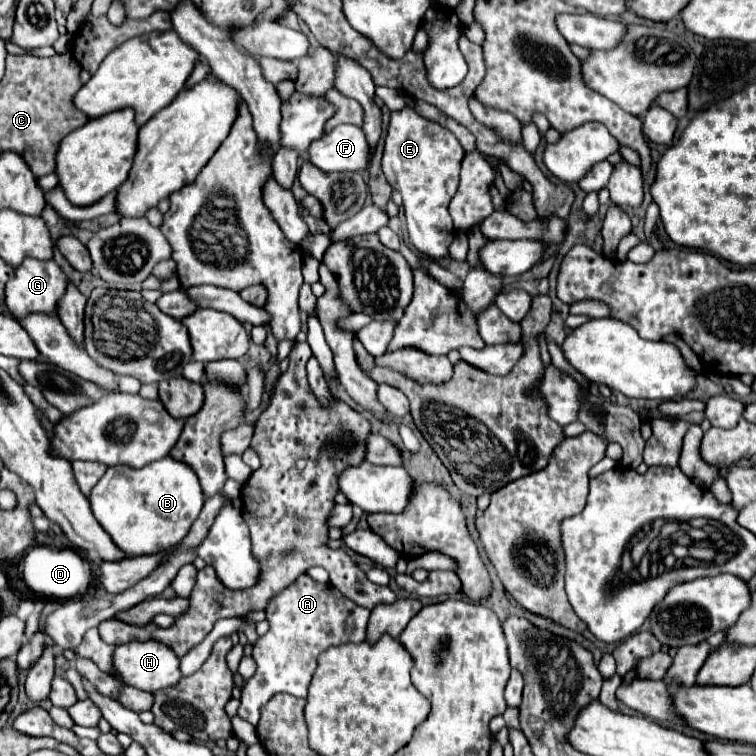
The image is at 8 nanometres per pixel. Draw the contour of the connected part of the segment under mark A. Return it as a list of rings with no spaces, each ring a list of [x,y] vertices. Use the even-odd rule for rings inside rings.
[[[301,574],[291,586],[287,586],[281,594],[273,598],[267,606],[267,620],[271,624],[269,632],[261,638],[257,638],[255,648],[253,648],[253,658],[257,662],[257,672],[253,678],[249,678],[247,686],[241,692],[241,706],[239,706],[239,716],[251,724],[259,722],[259,710],[261,706],[277,692],[287,692],[299,698],[307,698],[307,688],[311,684],[313,672],[317,668],[317,656],[325,652],[333,644],[345,644],[345,642],[363,642],[365,632],[367,632],[367,620],[369,620],[369,610],[355,604],[353,600],[345,598],[333,584],[319,584],[313,582],[307,574]]]

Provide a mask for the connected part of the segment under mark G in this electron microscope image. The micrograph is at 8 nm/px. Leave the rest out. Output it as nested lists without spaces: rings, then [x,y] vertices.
[[[27,258],[17,270],[15,278],[5,288],[5,306],[13,314],[15,320],[23,320],[29,314],[43,312],[43,314],[57,314],[57,304],[65,296],[67,290],[67,276],[61,272],[61,268],[49,260],[49,262],[37,262],[35,258]]]

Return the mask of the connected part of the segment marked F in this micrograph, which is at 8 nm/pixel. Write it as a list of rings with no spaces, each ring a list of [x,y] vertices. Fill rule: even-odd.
[[[339,124],[329,134],[313,142],[307,154],[323,172],[357,172],[367,168],[371,148],[359,126]]]

